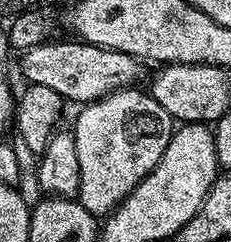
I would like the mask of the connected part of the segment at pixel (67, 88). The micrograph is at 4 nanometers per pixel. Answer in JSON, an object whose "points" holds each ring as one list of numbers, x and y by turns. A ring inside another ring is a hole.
{"points":[[74,38,69,39,63,44,45,42,23,51,20,56,23,81,36,86,52,86,52,90,56,90,56,94,60,94,63,101,75,100,78,106,85,106,91,100,99,100,108,94,119,92,121,88,129,88,139,83,138,79,141,78,144,68,143,61,123,52,79,42]]}

